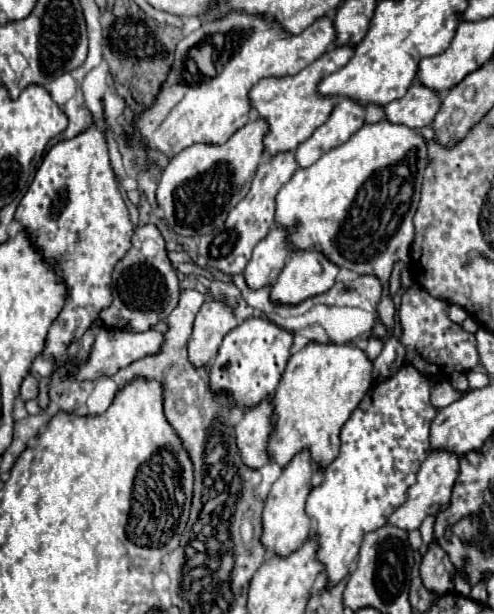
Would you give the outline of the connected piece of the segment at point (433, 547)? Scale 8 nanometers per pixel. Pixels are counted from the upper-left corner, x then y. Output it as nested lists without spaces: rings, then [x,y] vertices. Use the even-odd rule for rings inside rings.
[[[431,543],[421,563],[423,585],[437,595],[445,595],[447,591],[455,591],[453,577],[455,577],[455,567],[449,561],[447,553],[437,543]]]

